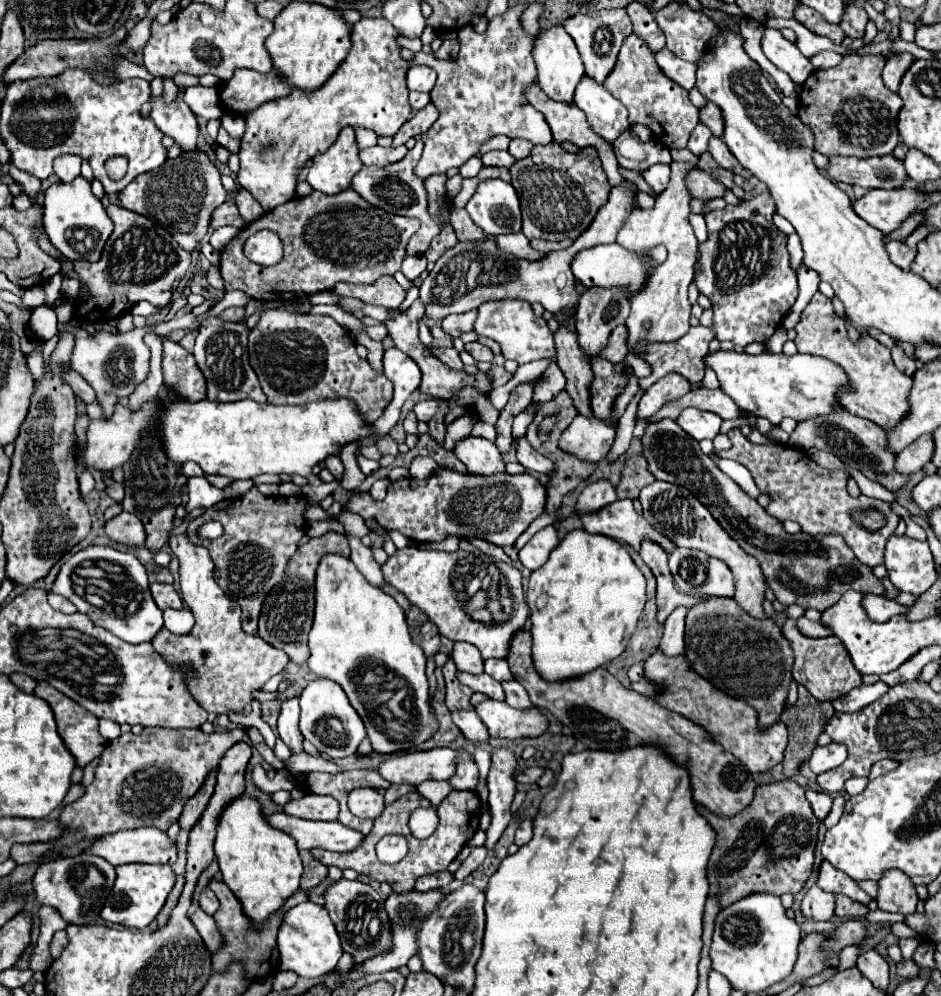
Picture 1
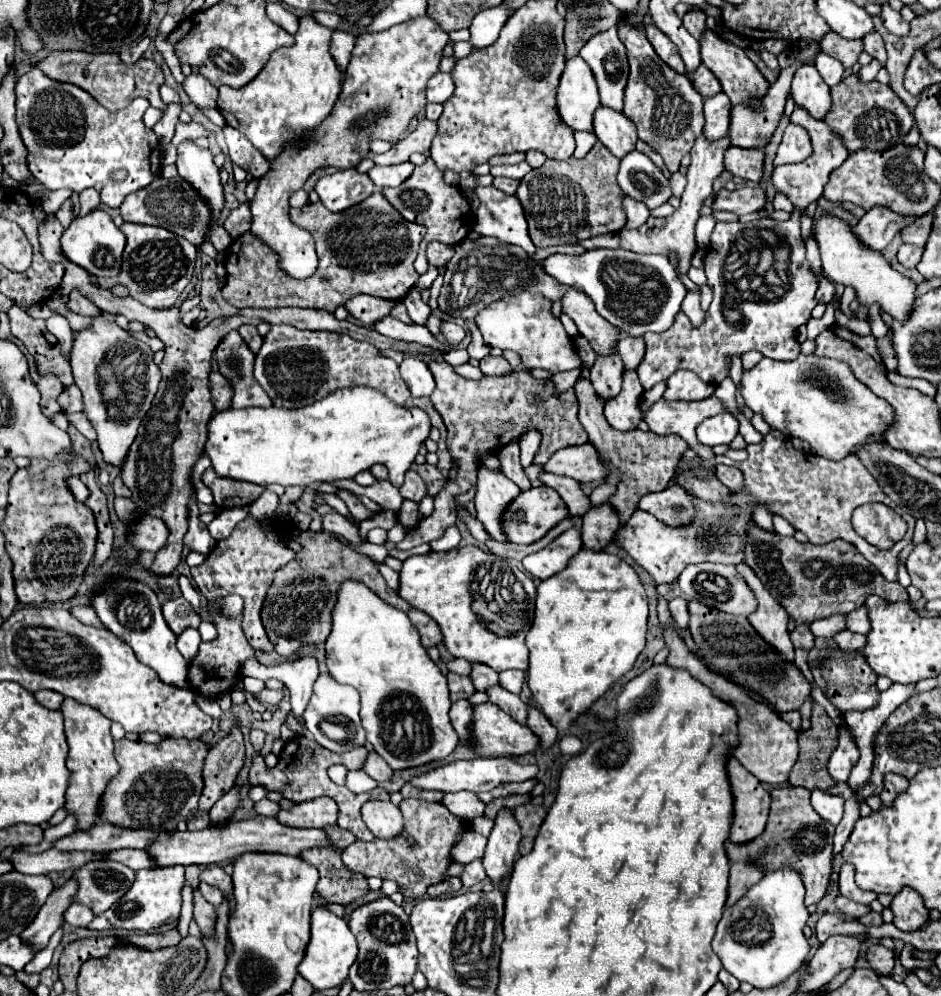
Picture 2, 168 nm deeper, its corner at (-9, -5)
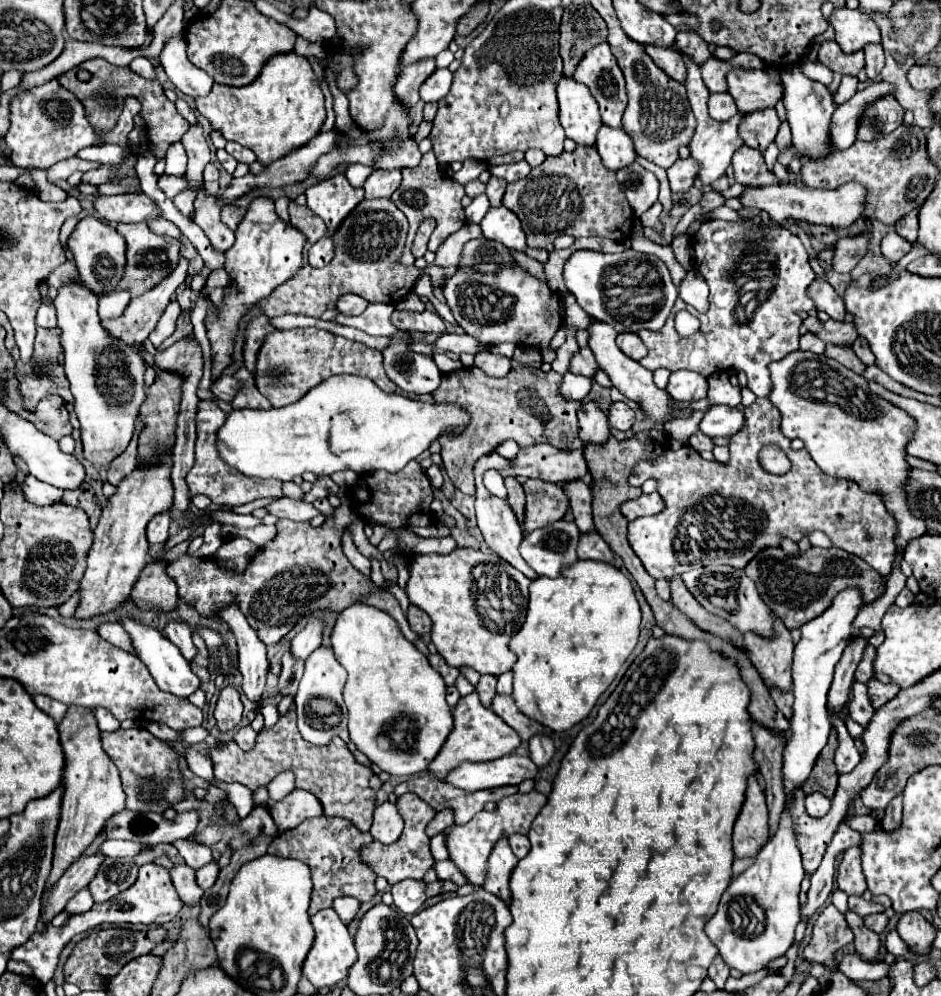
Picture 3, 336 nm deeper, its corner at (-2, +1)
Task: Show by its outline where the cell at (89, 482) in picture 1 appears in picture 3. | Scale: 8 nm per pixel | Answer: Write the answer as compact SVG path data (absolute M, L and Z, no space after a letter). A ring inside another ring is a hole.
M28 476L24 482L22 482L22 492L24 492L24 498L36 506L48 506L48 504L54 504L62 498L62 490L60 488L54 488L54 486L48 486L44 482L40 482L38 478L34 476Z

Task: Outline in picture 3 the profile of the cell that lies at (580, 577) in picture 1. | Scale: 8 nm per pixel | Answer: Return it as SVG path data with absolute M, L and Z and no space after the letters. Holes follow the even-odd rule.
M578 560L562 570L558 578L540 576L530 584L530 604L526 622L520 632L512 636L510 650L518 660L512 666L514 674L514 702L522 714L534 718L542 726L564 732L582 722L598 698L612 684L624 660L632 654L640 634L640 606L634 596L630 580L614 566L592 560Z

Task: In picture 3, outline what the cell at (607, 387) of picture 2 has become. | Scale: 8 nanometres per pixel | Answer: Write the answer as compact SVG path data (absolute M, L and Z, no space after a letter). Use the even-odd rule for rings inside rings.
M586 402L582 410L578 412L578 436L582 438L582 444L606 444L610 436L608 418L598 408L596 402Z

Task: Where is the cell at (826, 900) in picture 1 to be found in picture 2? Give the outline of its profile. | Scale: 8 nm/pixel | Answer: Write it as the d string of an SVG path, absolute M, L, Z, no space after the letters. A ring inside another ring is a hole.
M837 896L835 898L835 908L841 912L841 914L845 914L845 916L849 916L849 918L859 918L859 916L863 916L863 914L867 914L871 908L869 906L863 906L863 904L857 904L857 902L853 902L853 900L849 900L849 898L843 898L843 896Z

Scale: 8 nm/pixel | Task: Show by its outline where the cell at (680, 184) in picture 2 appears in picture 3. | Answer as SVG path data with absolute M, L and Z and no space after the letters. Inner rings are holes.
M678 158L674 166L668 168L672 194L686 194L696 178L698 178L698 162L694 162L694 158L686 158L686 160Z

